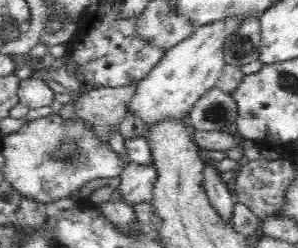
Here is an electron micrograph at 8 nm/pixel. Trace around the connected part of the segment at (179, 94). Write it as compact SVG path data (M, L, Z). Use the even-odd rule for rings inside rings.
M225 20L200 25L192 37L171 48L165 57L136 83L134 94L126 103L126 108L143 123L147 131L144 137L148 137L163 121L187 123L189 113L201 95L216 87L226 64L221 51L223 41L229 33L235 31L234 27L239 22L240 20Z

